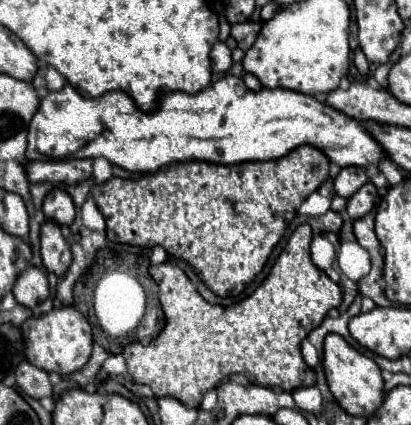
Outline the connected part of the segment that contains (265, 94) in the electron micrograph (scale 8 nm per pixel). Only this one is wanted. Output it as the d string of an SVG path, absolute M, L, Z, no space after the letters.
M224 76L200 90L198 94L172 92L160 100L160 108L152 114L146 114L136 108L134 100L126 92L106 92L100 98L90 98L80 94L74 86L66 84L60 92L48 92L40 100L40 108L34 114L28 130L28 160L44 158L68 158L80 148L84 148L84 158L106 158L110 164L116 164L128 172L156 172L162 166L188 160L206 160L216 164L240 164L240 162L258 162L282 158L296 146L310 144L320 148L334 164L346 166L378 166L386 158L384 148L370 136L370 132L354 118L330 108L324 102L318 102L314 96L286 90L286 88L262 88L252 92L242 78Z

